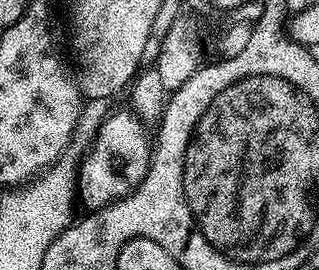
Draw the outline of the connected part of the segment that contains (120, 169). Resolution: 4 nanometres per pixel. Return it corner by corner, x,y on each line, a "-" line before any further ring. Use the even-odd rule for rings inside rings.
113,110
97,129
88,152
79,160
76,186
79,202
85,203
89,212
99,211
111,203
125,199
139,187
152,163
154,139
143,119
135,111

